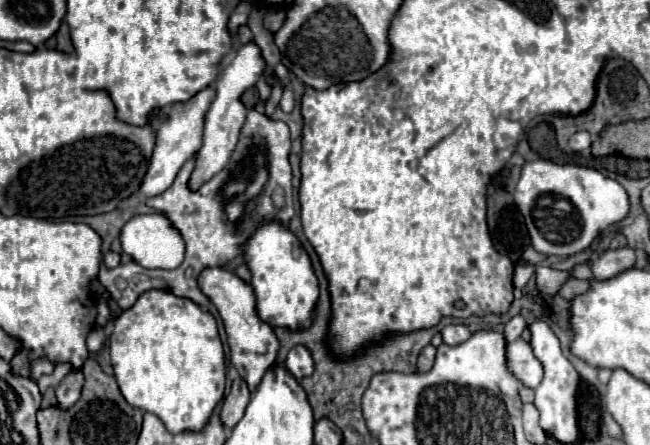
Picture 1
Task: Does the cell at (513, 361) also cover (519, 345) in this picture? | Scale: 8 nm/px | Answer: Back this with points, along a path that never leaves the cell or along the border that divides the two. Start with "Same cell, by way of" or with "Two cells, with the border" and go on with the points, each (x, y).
Same cell, by way of (519, 353)

